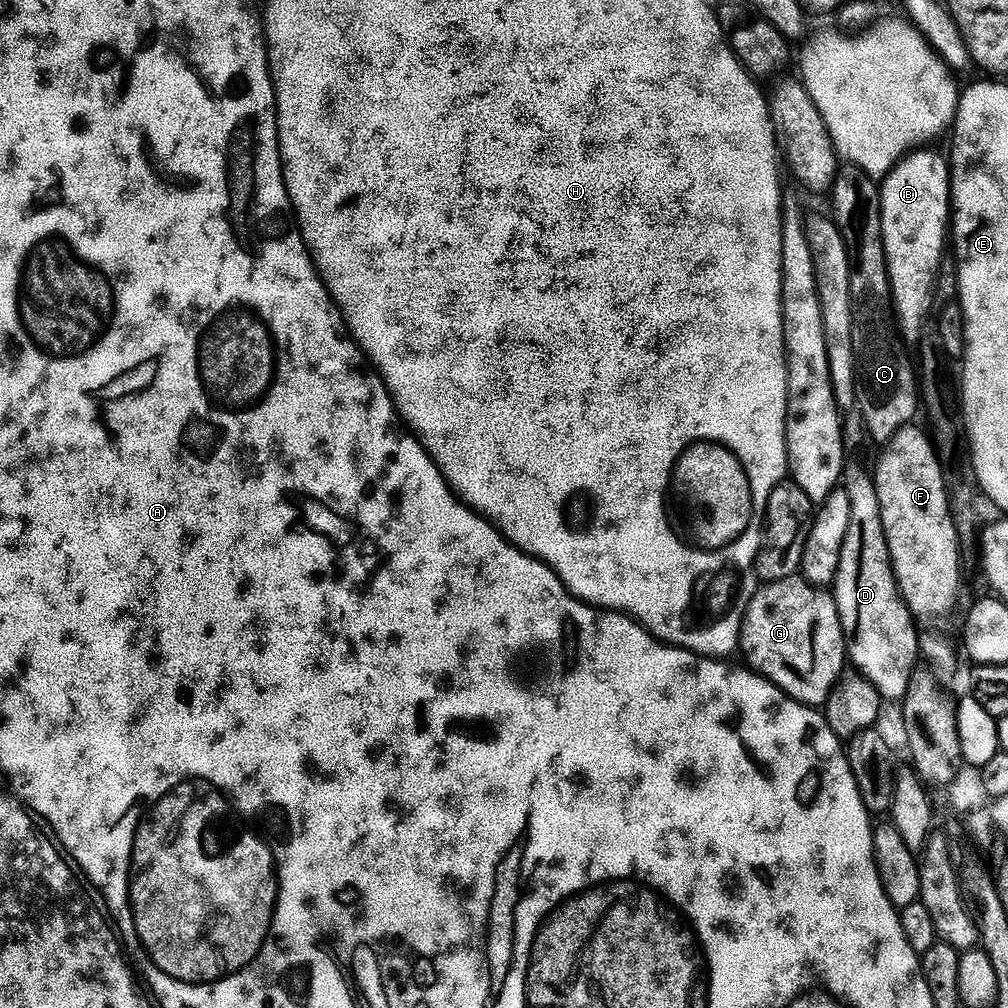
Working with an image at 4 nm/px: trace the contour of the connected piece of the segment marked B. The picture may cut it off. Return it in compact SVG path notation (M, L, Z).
M916 150L900 161L887 176L883 177L880 188L880 213L882 214L882 232L884 249L888 259L888 277L892 283L892 302L898 324L910 335L920 332L920 323L924 320L924 311L928 308L928 299L932 296L932 287L936 284L936 275L940 272L940 263L944 260L944 239L950 236L950 209L952 207L952 174L950 164L932 150Z

